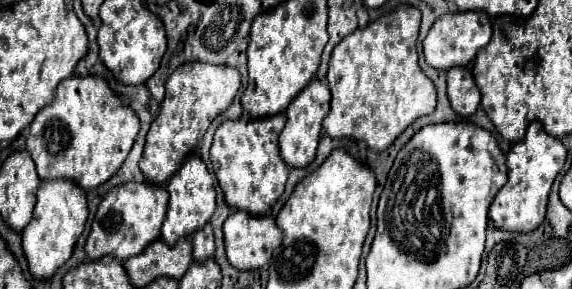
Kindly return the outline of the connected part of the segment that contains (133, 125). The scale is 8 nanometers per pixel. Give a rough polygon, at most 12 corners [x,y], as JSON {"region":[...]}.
{"region":[[74,74],[28,126],[42,180],[92,190],[122,166],[136,112]]}

